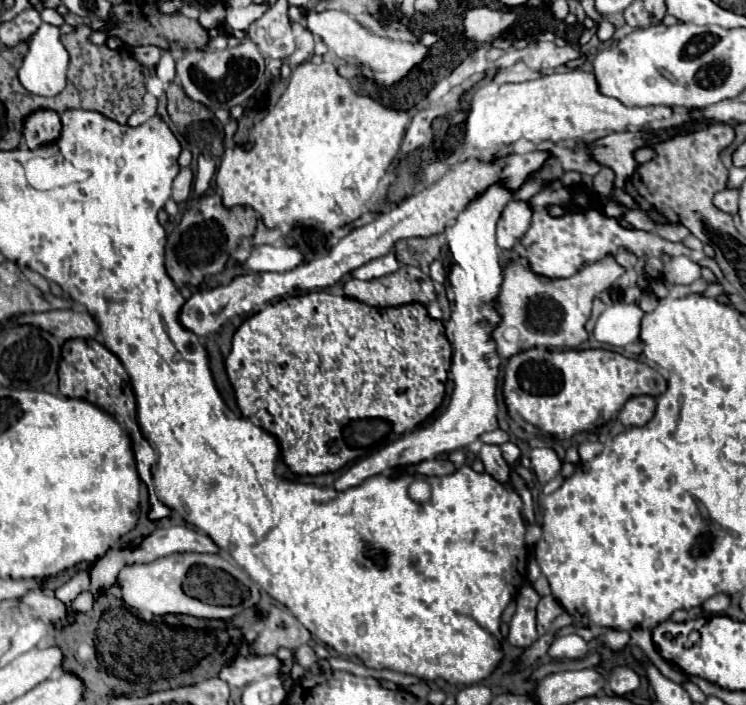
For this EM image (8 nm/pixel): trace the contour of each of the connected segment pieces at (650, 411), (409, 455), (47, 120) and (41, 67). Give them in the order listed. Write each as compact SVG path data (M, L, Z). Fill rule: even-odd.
M635 396L619 412L623 426L643 426L655 414L655 400L651 396Z
M497 306L493 308L481 308L477 314L455 320L457 330L453 332L453 362L449 368L449 374L453 378L453 394L449 400L447 410L435 418L435 422L417 428L415 432L395 440L393 444L381 448L379 452L367 456L365 460L357 462L355 466L349 466L337 480L335 490L347 490L353 486L359 486L365 478L381 474L385 470L397 468L397 466L409 466L423 460L433 460L439 454L453 452L457 448L465 448L479 440L483 432L497 430L497 376L501 366L501 356L497 354L497 344L493 340L493 330L501 322L501 314L497 312Z
M37 110L25 120L23 128L25 144L29 150L37 150L45 144L53 144L61 136L61 120L53 110Z
M41 24L39 30L29 40L29 50L23 58L19 68L19 82L37 96L57 96L65 88L65 74L67 74L69 54L59 40L59 28L51 24Z

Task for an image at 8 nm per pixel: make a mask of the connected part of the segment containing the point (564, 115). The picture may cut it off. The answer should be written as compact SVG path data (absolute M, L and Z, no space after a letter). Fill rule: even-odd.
M571 70L565 74L549 74L537 80L527 80L523 82L522 88L519 88L519 84L517 86L503 84L495 94L473 98L467 106L465 148L475 158L483 160L489 158L491 152L495 152L495 148L513 144L519 138L527 138L535 144L543 140L593 142L613 132L627 132L627 130L637 132L645 128L645 124L651 126L667 118L671 118L671 108L659 108L659 106L627 108L619 100L599 94L591 72ZM523 106L526 108L521 110Z

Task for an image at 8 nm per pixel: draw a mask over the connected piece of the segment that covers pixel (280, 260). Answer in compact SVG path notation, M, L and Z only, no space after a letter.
M253 246L251 272L287 272L303 262L299 248L289 246Z

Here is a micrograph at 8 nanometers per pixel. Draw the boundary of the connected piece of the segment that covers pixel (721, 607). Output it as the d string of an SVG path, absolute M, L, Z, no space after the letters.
M713 596L711 600L705 600L701 604L703 612L711 612L711 614L721 614L725 612L729 606L729 596Z

